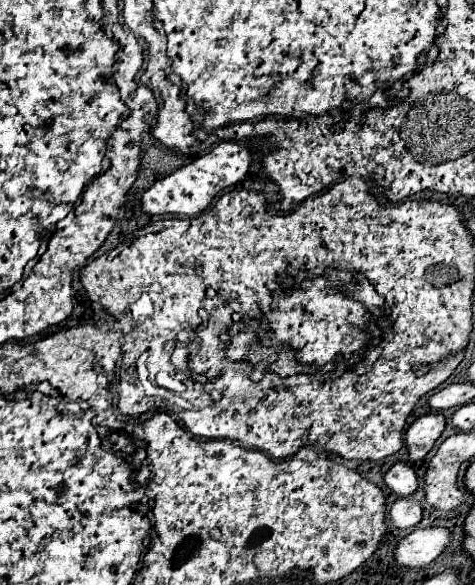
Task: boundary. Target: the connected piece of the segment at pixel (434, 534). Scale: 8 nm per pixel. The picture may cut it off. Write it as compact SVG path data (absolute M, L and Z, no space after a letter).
M445 527L415 529L397 545L395 559L405 567L423 567L435 561L451 543L451 531Z

